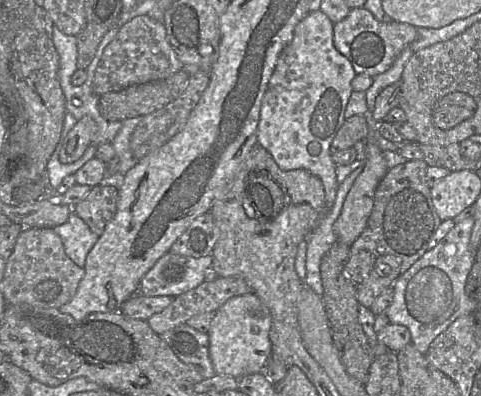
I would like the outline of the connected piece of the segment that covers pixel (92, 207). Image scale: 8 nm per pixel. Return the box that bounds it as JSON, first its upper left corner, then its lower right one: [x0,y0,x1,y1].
[73,181,118,237]

